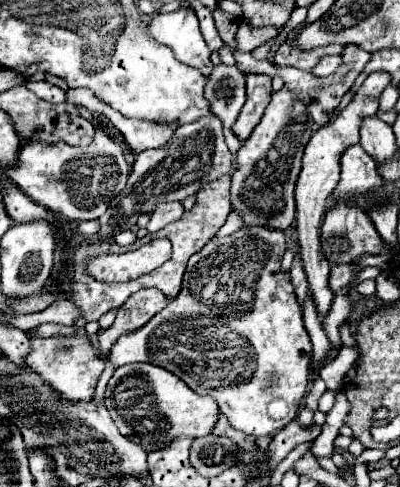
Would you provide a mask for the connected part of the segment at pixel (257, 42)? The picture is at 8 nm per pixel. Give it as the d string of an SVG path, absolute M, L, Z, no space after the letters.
M241 23L237 31L237 47L241 51L253 51L265 43L269 43L273 37L279 35L279 29L275 27L261 27L261 29L249 29L247 23Z

